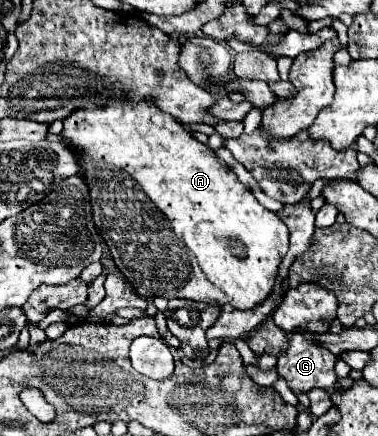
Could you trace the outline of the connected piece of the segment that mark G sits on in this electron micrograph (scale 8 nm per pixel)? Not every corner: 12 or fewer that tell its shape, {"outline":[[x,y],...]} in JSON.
{"outline":[[303,331],[287,337],[277,373],[295,395],[337,381],[335,355]]}

